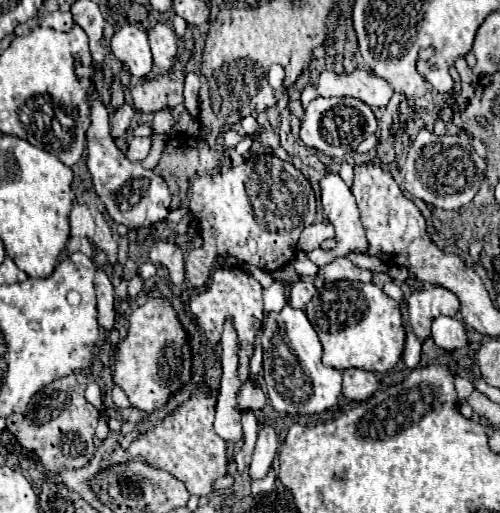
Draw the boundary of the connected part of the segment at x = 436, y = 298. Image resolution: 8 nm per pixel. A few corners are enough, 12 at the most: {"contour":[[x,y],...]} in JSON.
{"contour":[[440,285],[414,291],[408,321],[422,341],[440,315],[460,309],[458,297]]}

